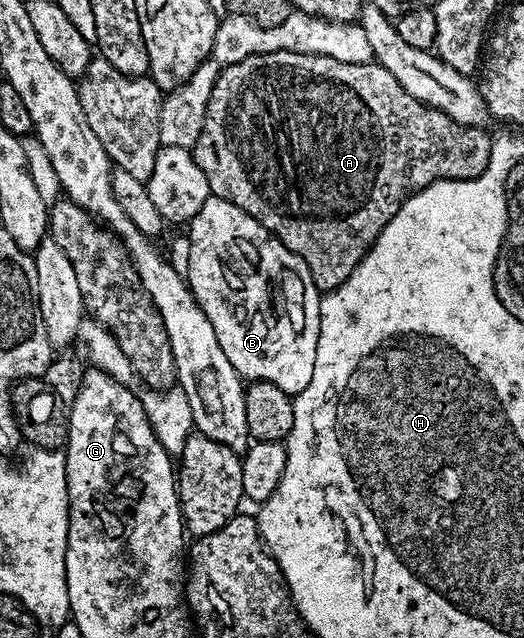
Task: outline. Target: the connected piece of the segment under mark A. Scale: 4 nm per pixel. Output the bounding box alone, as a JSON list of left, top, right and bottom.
[191,51,493,293]

